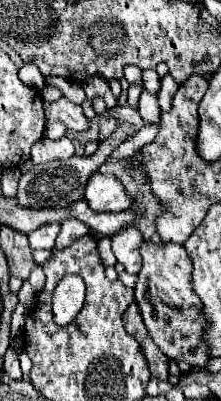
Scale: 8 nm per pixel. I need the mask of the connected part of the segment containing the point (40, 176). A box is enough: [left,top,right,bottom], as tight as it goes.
[18,122,134,208]

